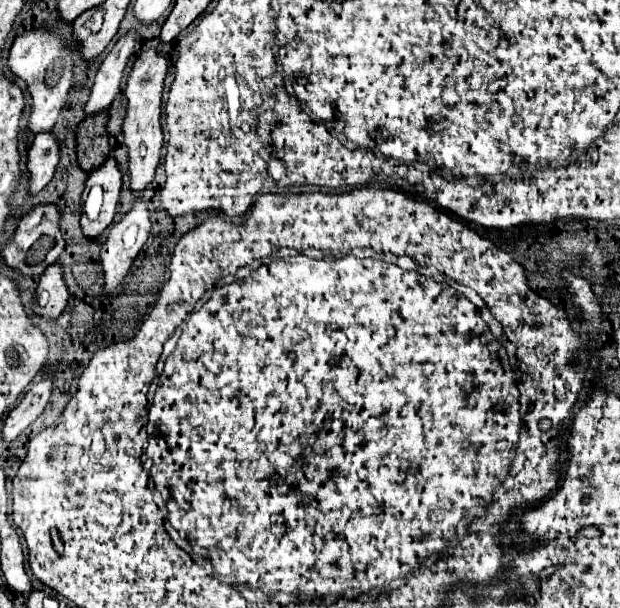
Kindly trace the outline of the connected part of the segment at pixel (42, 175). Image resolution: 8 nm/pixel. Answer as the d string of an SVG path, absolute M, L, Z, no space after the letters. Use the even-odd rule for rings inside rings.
M52 133L38 135L28 149L28 195L38 195L52 179L60 161L60 145Z

